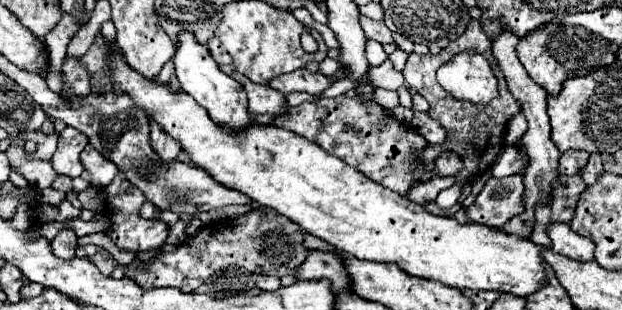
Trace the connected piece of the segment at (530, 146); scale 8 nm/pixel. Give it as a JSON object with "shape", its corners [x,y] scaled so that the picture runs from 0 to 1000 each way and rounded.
{"shape":[[[805,100],[796,126],[793,126],[793,184],[802,203],[802,223],[815,261],[815,281],[822,294],[822,306],[838,332],[838,352],[847,377],[850,416],[838,448],[841,481],[847,487],[854,526],[841,565],[844,584],[844,687],[828,694],[825,706],[818,706],[805,739],[812,752],[831,758],[838,771],[850,771],[857,752],[857,726],[860,726],[860,668],[863,661],[879,661],[886,648],[886,603],[892,603],[895,577],[899,577],[899,506],[902,487],[892,474],[892,461],[886,461],[886,410],[883,410],[883,371],[879,371],[879,300],[870,281],[860,281],[860,268],[854,268],[847,229],[841,223],[841,210],[834,203],[831,177],[828,177],[828,145],[831,145],[834,119],[825,100]]]}

